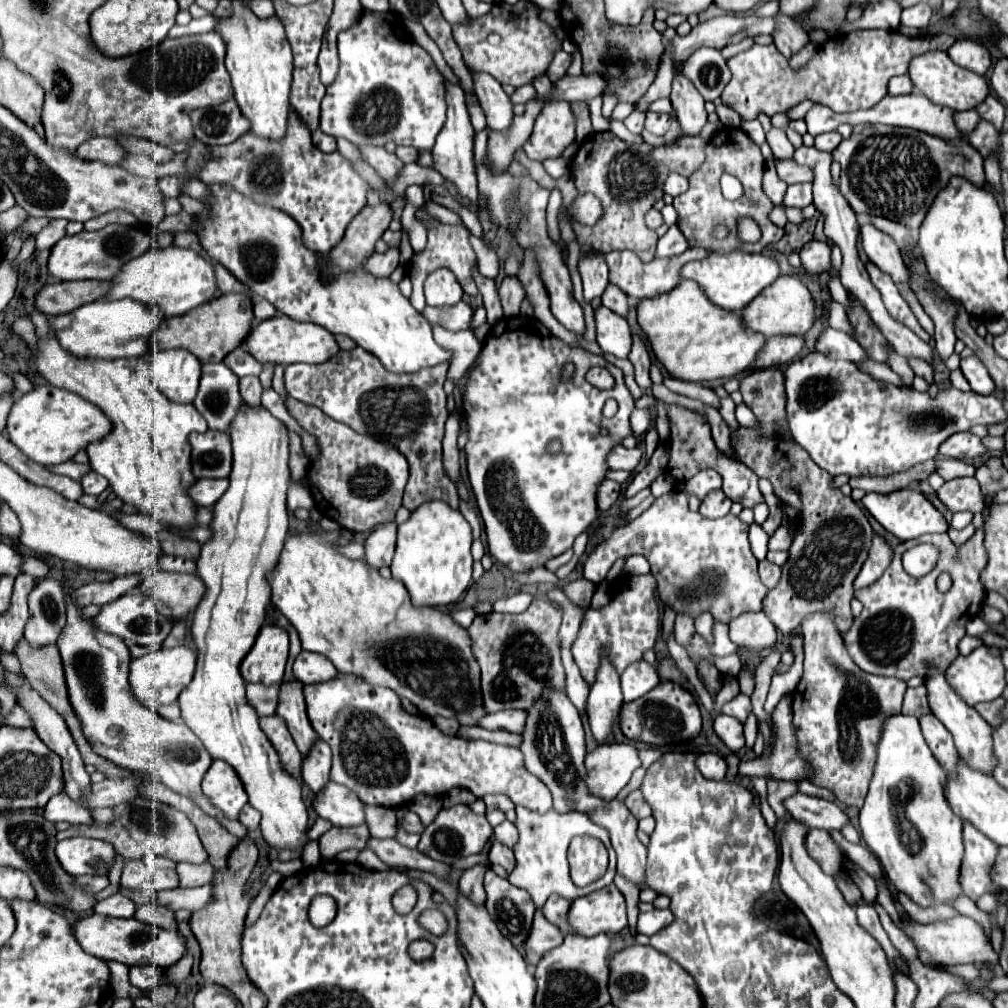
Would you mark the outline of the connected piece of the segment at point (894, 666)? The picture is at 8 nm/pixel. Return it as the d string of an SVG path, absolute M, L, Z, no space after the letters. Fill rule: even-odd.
M979 529L967 543L957 547L951 543L947 533L921 535L913 541L905 541L895 547L895 557L887 567L885 575L873 585L855 591L855 597L863 603L861 615L855 619L851 629L843 635L851 659L867 673L887 675L909 681L915 675L927 677L931 669L945 671L959 655L957 643L965 635L965 621L977 617L985 589L979 583L979 571L987 563L983 547L983 529ZM919 543L931 543L939 549L939 561L929 575L911 577L901 565L901 555ZM941 571L949 571L953 585L941 593L935 585Z

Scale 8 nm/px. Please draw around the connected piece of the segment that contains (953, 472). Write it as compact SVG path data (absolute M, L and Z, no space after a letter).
M935 457L935 473L939 473L943 479L972 477L975 475L975 467L971 463L963 463L963 461L955 461L955 459L937 459Z

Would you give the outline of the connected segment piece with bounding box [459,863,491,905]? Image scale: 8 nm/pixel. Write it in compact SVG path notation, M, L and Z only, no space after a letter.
M477 863L475 869L467 869L463 875L461 875L461 881L459 881L459 891L463 895L469 895L473 897L471 893L475 891L475 903L477 905L483 905L485 903L485 889L483 889L483 875L491 869L491 865L487 863Z

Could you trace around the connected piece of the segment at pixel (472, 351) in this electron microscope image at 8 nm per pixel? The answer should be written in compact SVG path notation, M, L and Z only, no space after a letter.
M443 327L435 329L435 341L451 353L453 361L449 365L447 379L454 385L454 398L456 408L463 410L462 398L459 389L459 381L465 373L465 369L475 361L475 355L481 351L481 343L475 339L473 331L447 331Z

